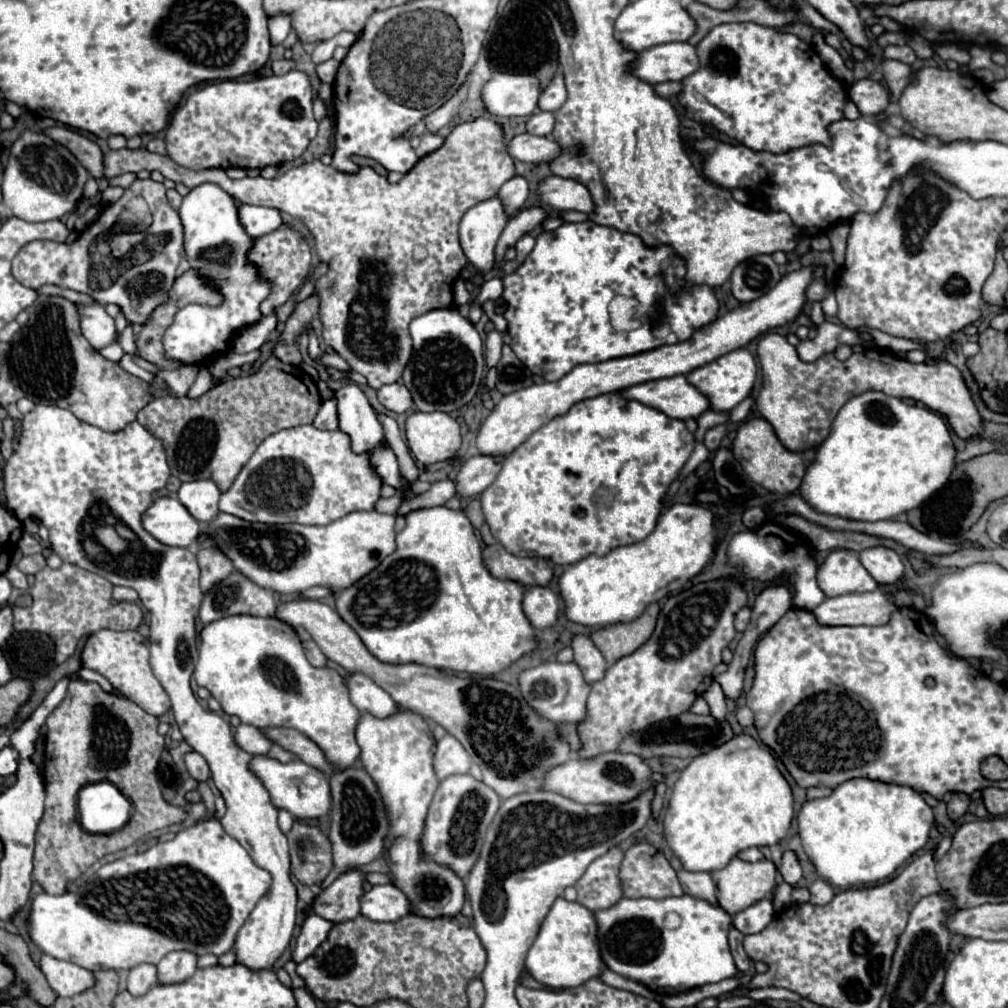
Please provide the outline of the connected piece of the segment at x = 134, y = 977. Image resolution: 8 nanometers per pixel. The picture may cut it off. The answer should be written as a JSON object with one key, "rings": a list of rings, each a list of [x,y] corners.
{"rings":[[[137,965],[129,971],[127,979],[127,991],[131,995],[145,995],[153,985],[157,983],[157,969],[155,965]]]}

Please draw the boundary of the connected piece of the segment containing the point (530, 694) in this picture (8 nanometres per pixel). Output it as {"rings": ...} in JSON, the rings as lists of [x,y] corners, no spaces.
{"rings":[[[549,661],[525,669],[519,675],[519,689],[527,699],[527,703],[545,719],[551,719],[555,723],[579,723],[585,717],[585,703],[591,685],[583,679],[583,671],[579,669],[577,663]]]}

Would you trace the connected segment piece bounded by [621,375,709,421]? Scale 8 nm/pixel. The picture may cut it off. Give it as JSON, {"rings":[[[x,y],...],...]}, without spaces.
{"rings":[[[685,375],[647,381],[621,391],[623,397],[635,399],[673,419],[699,419],[707,407],[707,395],[699,395]]]}

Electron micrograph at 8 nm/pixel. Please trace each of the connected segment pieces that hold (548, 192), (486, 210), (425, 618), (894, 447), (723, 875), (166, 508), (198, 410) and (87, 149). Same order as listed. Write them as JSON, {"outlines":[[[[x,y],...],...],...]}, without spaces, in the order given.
{"outlines":[[[[551,175],[539,185],[539,195],[541,195],[541,201],[555,211],[591,213],[595,209],[591,191],[587,191],[587,187],[583,187],[583,183],[575,179],[563,179],[563,177]]],[[[491,197],[477,203],[463,215],[463,239],[461,247],[471,265],[481,273],[493,269],[493,249],[507,225],[507,213],[499,197]]],[[[439,505],[439,507],[409,511],[405,515],[405,519],[407,519],[407,527],[401,533],[397,533],[397,551],[393,555],[385,557],[379,563],[377,569],[373,569],[369,575],[359,579],[355,585],[335,593],[335,597],[337,597],[337,601],[335,601],[337,613],[341,615],[341,619],[345,623],[349,623],[357,631],[357,635],[363,639],[367,649],[379,661],[385,661],[385,663],[411,663],[413,661],[413,663],[429,665],[429,667],[435,667],[435,669],[445,669],[445,671],[455,671],[455,673],[471,673],[471,675],[483,675],[483,677],[495,675],[495,673],[507,669],[517,659],[521,659],[521,657],[529,655],[531,651],[535,651],[537,639],[535,639],[535,633],[533,633],[533,627],[531,627],[529,619],[523,615],[523,587],[519,583],[515,583],[515,581],[501,581],[501,579],[493,577],[487,571],[487,567],[483,565],[479,539],[475,537],[475,529],[473,529],[471,521],[467,519],[467,515],[463,511],[453,511],[453,509],[445,507],[445,505]]],[[[867,391],[843,405],[829,437],[805,471],[801,495],[815,511],[855,521],[883,521],[907,513],[947,483],[955,467],[951,429],[943,415]]],[[[731,859],[727,867],[711,875],[717,885],[717,901],[729,915],[767,899],[777,887],[777,867],[769,859],[757,863]]],[[[159,497],[143,513],[143,527],[163,545],[189,547],[197,541],[201,525],[175,497]]],[[[269,357],[253,375],[225,379],[197,399],[191,399],[187,395],[153,397],[137,413],[137,421],[147,431],[151,431],[157,439],[161,439],[161,443],[165,445],[167,461],[169,461],[173,477],[177,477],[179,481],[211,479],[217,483],[217,487],[221,491],[227,491],[227,487],[231,487],[237,473],[241,471],[241,467],[255,453],[255,447],[259,447],[259,443],[263,443],[263,439],[267,439],[267,435],[273,435],[275,431],[281,431],[287,427],[311,423],[313,417],[319,413],[319,407],[321,407],[321,397],[319,397],[317,385],[301,367],[285,365],[279,359]]],[[[51,127],[47,131],[43,131],[45,135],[49,135],[51,139],[59,141],[61,145],[65,145],[77,159],[79,163],[83,163],[83,167],[87,167],[87,171],[95,177],[95,179],[105,179],[103,175],[103,151],[99,149],[99,145],[75,131],[69,131],[67,127]]]]}

